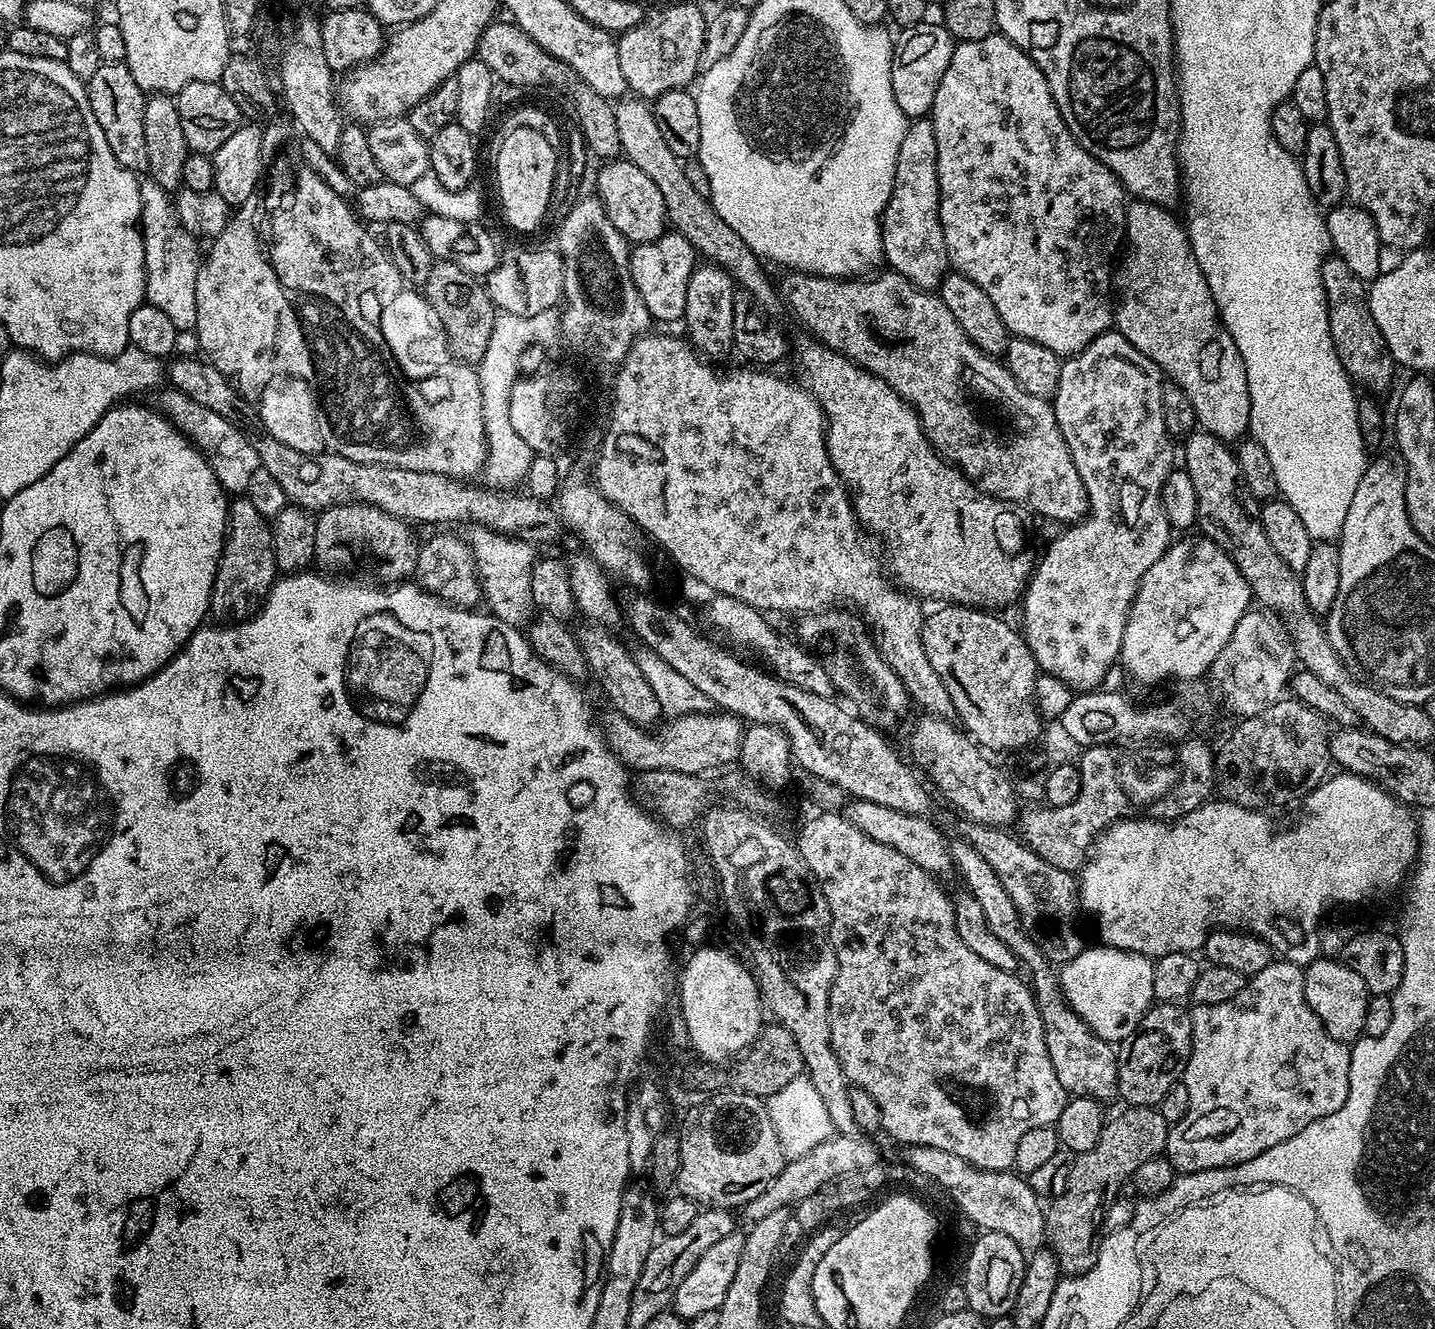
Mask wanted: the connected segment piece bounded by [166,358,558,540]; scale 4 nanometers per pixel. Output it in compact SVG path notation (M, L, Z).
M199 358L200 360L176 360L173 359L171 363L167 365L166 368L166 380L175 391L181 392L186 396L186 398L190 398L194 402L198 402L198 406L206 406L206 410L214 410L214 414L222 414L222 418L226 418L226 422L230 422L237 428L243 436L248 439L250 442L250 446L254 446L254 450L258 454L258 458L260 459L261 469L266 473L268 471L268 476L273 480L274 483L277 484L278 487L284 491L285 501L291 502L295 507L305 508L307 512L313 514L319 514L325 512L327 508L333 508L334 506L342 506L343 504L365 504L366 506L374 506L378 510L382 510L386 514L390 514L394 518L398 518L399 520L407 522L409 525L417 526L416 524L480 524L476 526L483 526L485 529L491 530L501 536L506 536L509 538L515 537L517 534L524 534L520 532L528 532L531 528L540 528L540 532L545 536L546 539L552 540L556 536L556 528L557 528L557 520L558 516L555 511L552 512L548 508L543 508L542 505L539 504L537 497L532 494L521 494L522 496L512 496L509 500L506 500L502 496L490 496L486 492L479 492L476 488L471 488L471 483L461 482L456 478L449 478L447 476L443 476L442 474L426 474L425 472L415 472L414 470L402 470L401 468L387 468L386 466L382 466L381 464L359 464L358 462L354 462L350 458L346 458L345 456L337 456L335 454L323 454L324 456L310 456L307 451L299 452L297 449L291 449L290 446L284 445L277 438L272 437L267 429L263 427L260 421L257 419L257 413L255 411L250 410L247 412L244 407L246 407L245 401L242 399L240 393L237 392L231 380L228 377L221 374L221 372L216 369L213 364L209 364L207 359Z

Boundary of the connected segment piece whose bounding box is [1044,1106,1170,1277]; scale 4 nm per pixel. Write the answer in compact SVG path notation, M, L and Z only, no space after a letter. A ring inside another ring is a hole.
M1128 1106L1123 1110L1105 1123L1094 1150L1081 1152L1073 1159L1066 1190L1047 1205L1044 1238L1065 1277L1080 1276L1094 1266L1098 1247L1096 1231L1101 1231L1104 1209L1110 1198L1131 1181L1134 1170L1142 1162L1161 1155L1168 1147L1170 1125L1162 1118L1159 1107Z

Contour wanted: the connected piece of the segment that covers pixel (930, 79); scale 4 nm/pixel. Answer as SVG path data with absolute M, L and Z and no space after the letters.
M940 22L916 24L913 28L903 29L899 35L900 37L895 37L894 40L892 73L890 74L890 82L894 90L894 102L898 102L898 110L902 110L904 116L924 118L931 113L934 94L938 94L938 82L942 82L942 74L946 74L946 70L950 66L954 41L947 28Z

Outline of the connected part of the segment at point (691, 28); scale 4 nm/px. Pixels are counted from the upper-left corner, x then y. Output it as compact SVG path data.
M672 4L653 20L645 19L635 28L627 29L616 45L618 62L622 62L622 74L626 74L629 89L640 98L655 98L670 90L687 89L702 68L706 29L708 20L696 4Z

